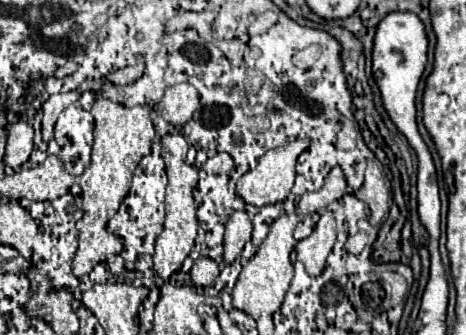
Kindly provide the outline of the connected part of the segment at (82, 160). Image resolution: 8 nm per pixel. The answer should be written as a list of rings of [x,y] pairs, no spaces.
[[[85,92],[76,103],[64,109],[56,121],[54,140],[60,147],[59,157],[67,172],[68,159],[63,158],[78,158],[70,163],[77,175],[89,166],[95,127],[90,109],[95,99],[95,93]]]

